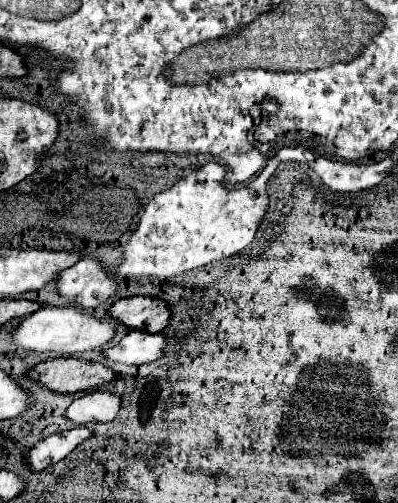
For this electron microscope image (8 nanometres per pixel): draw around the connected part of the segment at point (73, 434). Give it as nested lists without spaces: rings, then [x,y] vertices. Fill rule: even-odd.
[[[75,427],[63,433],[55,433],[47,439],[43,439],[41,443],[37,443],[29,455],[27,455],[27,463],[33,471],[43,471],[53,463],[59,463],[61,459],[65,459],[77,445],[81,445],[85,439],[89,439],[93,435],[91,429],[87,427]]]

